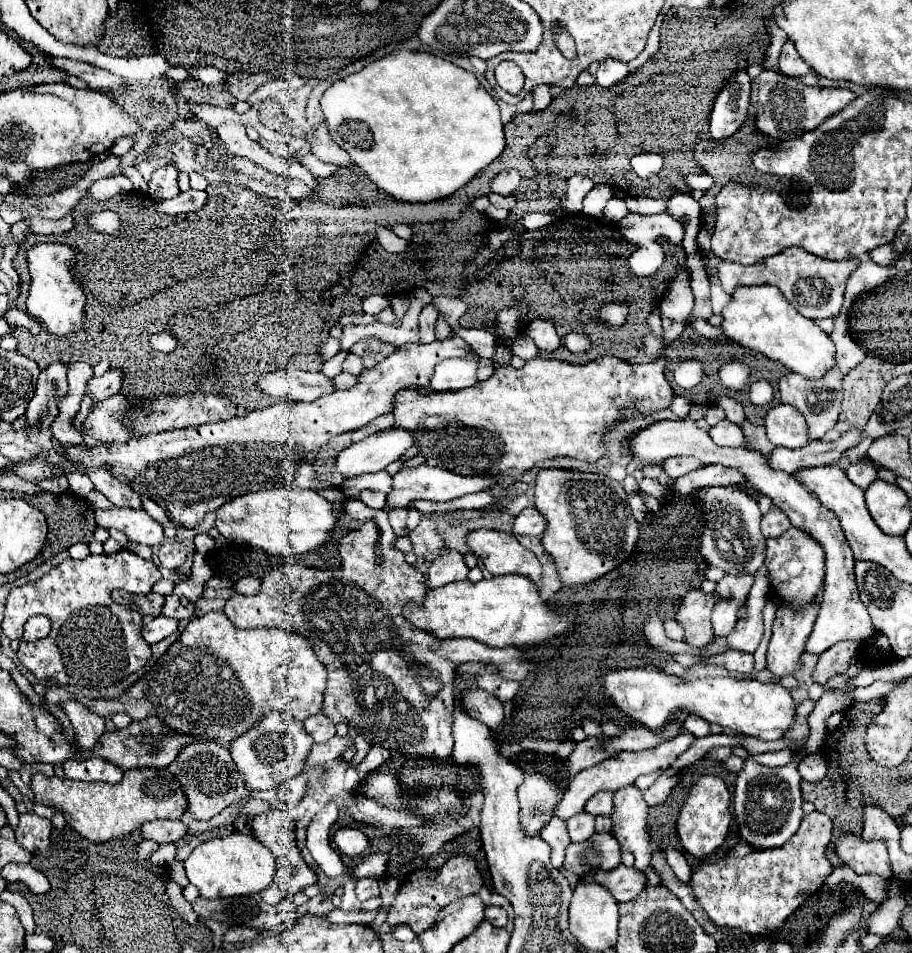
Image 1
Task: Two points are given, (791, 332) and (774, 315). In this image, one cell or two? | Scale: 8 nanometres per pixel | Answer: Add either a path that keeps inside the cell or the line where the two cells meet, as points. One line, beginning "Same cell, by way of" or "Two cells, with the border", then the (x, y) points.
Same cell, by way of (783, 325)

